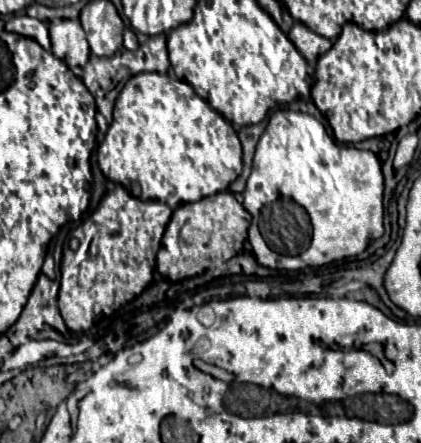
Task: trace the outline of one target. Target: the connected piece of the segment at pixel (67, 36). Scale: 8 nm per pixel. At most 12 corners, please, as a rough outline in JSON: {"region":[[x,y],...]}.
{"region":[[78,20],[50,24],[52,54],[70,70],[90,58]]}

